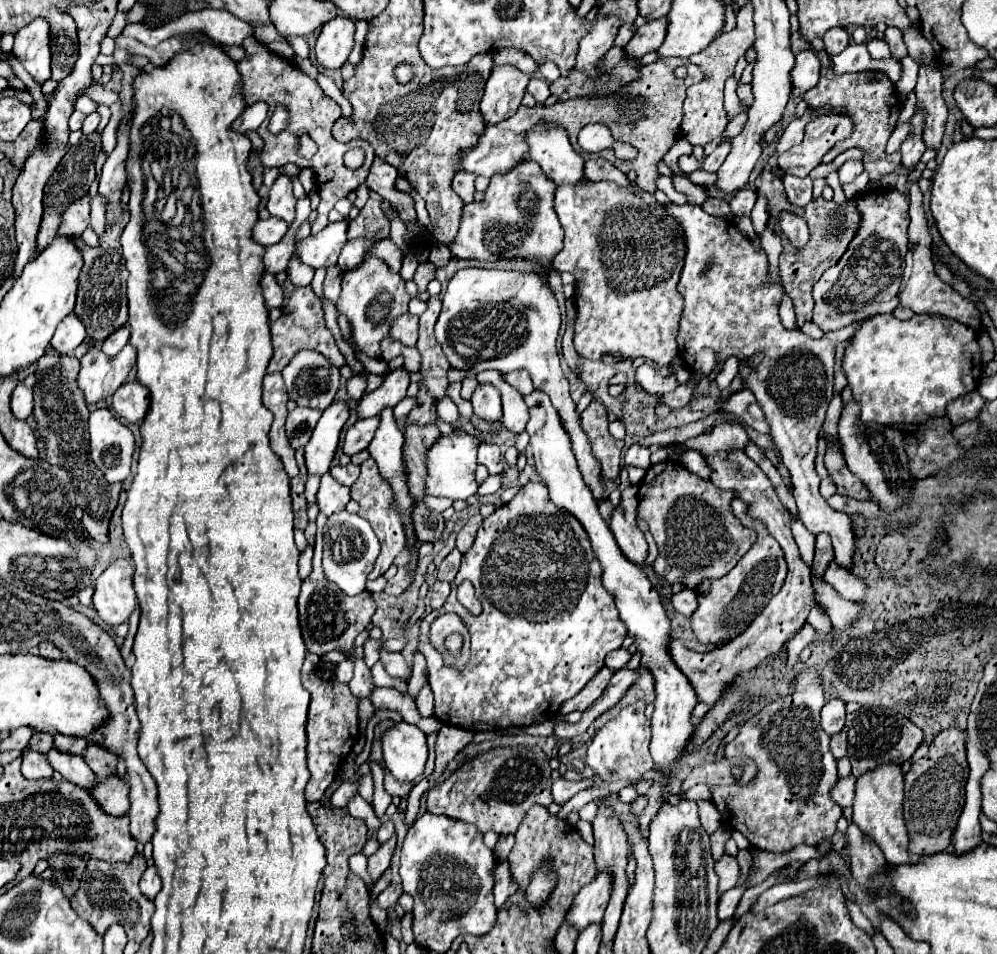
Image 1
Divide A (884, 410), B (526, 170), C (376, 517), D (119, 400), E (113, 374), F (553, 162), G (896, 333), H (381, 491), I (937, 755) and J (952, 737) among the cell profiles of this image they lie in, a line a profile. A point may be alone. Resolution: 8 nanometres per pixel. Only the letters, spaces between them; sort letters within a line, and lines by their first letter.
A G
B
C H
D
E
F
I J

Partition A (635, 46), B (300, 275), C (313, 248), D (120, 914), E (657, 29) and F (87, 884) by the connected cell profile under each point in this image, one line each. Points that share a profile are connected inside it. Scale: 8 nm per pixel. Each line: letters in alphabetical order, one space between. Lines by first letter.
A E
B
C
D F

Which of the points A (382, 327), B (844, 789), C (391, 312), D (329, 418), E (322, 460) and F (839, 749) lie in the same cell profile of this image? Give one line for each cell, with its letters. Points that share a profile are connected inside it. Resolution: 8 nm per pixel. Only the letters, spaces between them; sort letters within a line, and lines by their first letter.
A C
B
D E
F

